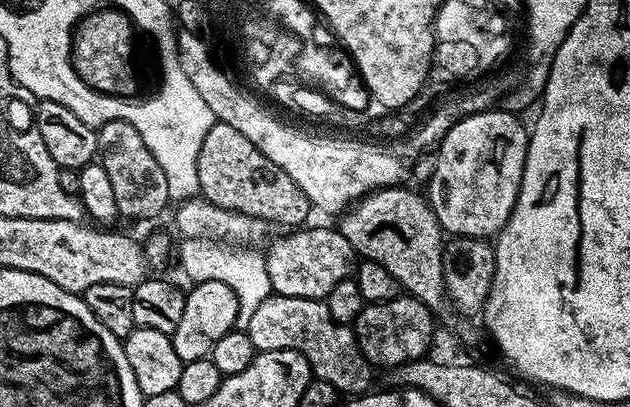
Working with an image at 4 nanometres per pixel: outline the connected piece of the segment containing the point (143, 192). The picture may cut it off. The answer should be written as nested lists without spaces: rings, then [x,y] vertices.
[[[106,122],[96,133],[96,150],[98,162],[110,178],[111,189],[114,190],[114,199],[121,217],[129,216],[132,220],[152,220],[167,204],[170,204],[166,174],[162,166],[158,166],[154,154],[150,154],[146,142],[142,142],[142,134],[138,134],[134,126],[130,126],[128,122]]]

